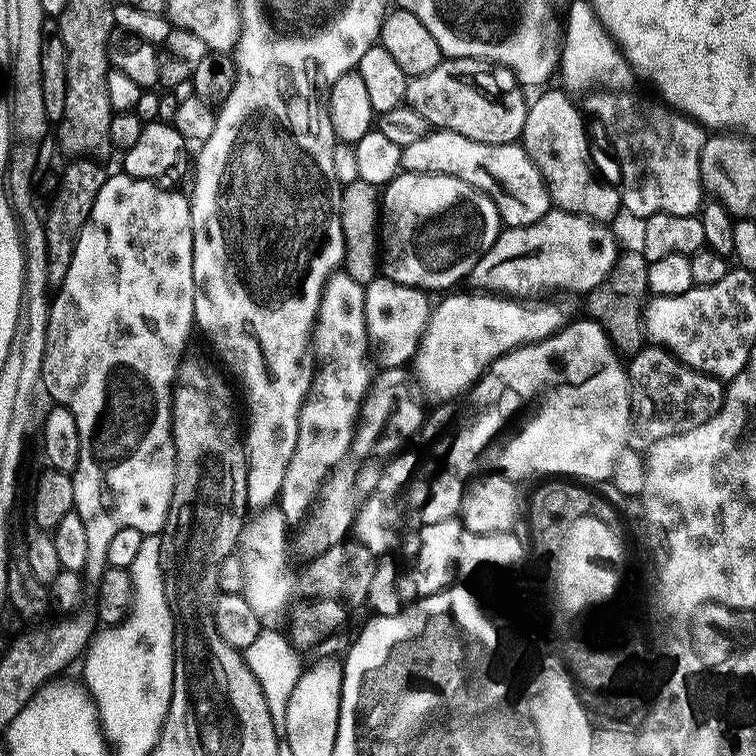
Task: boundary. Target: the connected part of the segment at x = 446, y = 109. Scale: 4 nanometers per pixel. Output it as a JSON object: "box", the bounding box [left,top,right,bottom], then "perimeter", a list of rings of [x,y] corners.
{"box":[404,58,529,144],"perimeter":[[[470,58],[441,59],[434,70],[426,70],[426,74],[409,79],[404,104],[422,114],[433,129],[457,132],[466,138],[474,138],[474,142],[515,144],[524,134],[529,101],[524,100],[525,93],[516,87],[505,90],[503,104],[500,84],[491,71],[491,67]]]}

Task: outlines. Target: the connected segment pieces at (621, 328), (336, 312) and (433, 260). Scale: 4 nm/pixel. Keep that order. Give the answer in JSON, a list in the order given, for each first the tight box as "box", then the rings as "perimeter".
[{"box":[586,251,650,358],"perimeter":[[[621,251],[616,257],[616,264],[612,267],[608,279],[603,280],[593,292],[587,293],[586,296],[587,315],[604,327],[604,332],[612,341],[617,353],[624,358],[638,355],[640,349],[646,344],[644,306],[650,296],[648,290],[649,263],[643,251]]]},{"box":[278,270,370,522],"perimeter":[[[333,270],[324,282],[324,289],[320,294],[320,305],[316,310],[316,319],[310,333],[310,348],[314,356],[316,352],[317,365],[315,364],[312,383],[308,385],[308,393],[304,398],[304,404],[300,407],[300,413],[298,414],[298,440],[294,446],[294,458],[290,458],[290,466],[286,470],[286,478],[282,478],[282,486],[280,487],[280,495],[278,497],[278,506],[282,510],[285,520],[289,522],[299,521],[309,511],[310,505],[319,493],[321,485],[327,480],[328,473],[336,467],[341,457],[348,452],[348,447],[352,444],[355,424],[360,412],[360,403],[364,400],[364,395],[368,392],[368,385],[370,383],[370,371],[368,372],[365,360],[366,354],[368,355],[368,343],[364,326],[364,285],[354,282],[354,278],[347,276],[343,270]]]},{"box":[380,171,500,290],"perimeter":[[[401,171],[382,192],[380,214],[380,267],[383,275],[406,286],[433,290],[452,290],[460,279],[467,277],[472,268],[490,250],[500,235],[500,215],[486,193],[462,182],[456,176],[439,176],[429,172]]]}]

